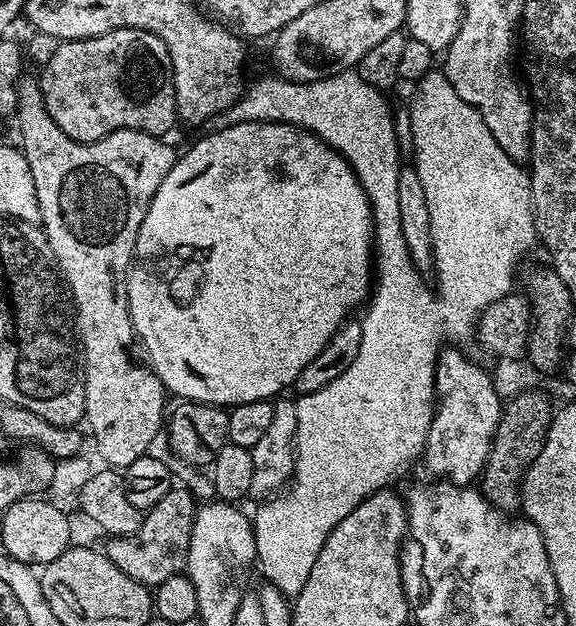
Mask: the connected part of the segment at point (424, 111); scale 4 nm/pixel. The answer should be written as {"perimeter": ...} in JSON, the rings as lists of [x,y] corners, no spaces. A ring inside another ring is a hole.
{"perimeter":[[[431,67],[430,70],[422,76],[422,80],[417,82],[414,93],[414,102],[408,105],[410,110],[410,122],[412,123],[412,135],[414,136],[413,156],[418,156],[416,168],[420,175],[420,183],[424,183],[424,196],[428,199],[428,219],[432,225],[432,247],[434,248],[434,263],[432,272],[438,276],[438,297],[434,297],[432,290],[426,286],[426,281],[422,278],[423,274],[416,268],[410,258],[410,252],[406,249],[404,243],[404,231],[400,231],[400,206],[396,199],[396,179],[400,165],[382,165],[382,157],[386,155],[385,149],[380,149],[377,141],[372,141],[376,136],[376,113],[369,110],[369,104],[376,101],[376,95],[379,90],[374,89],[364,79],[360,79],[357,71],[343,71],[334,73],[330,77],[321,77],[308,83],[295,83],[293,81],[284,81],[277,75],[271,77],[262,77],[259,81],[254,81],[243,88],[242,94],[238,97],[238,102],[232,107],[228,107],[220,115],[216,115],[208,122],[211,130],[226,129],[230,125],[235,125],[243,121],[252,123],[253,121],[281,121],[283,125],[294,125],[298,129],[305,129],[307,133],[313,133],[325,143],[345,157],[346,162],[352,167],[352,171],[357,175],[359,183],[364,187],[366,197],[370,200],[370,214],[374,220],[374,239],[372,242],[373,252],[376,254],[376,284],[368,298],[368,304],[365,306],[366,314],[360,317],[362,322],[362,334],[360,335],[360,352],[356,355],[356,360],[352,362],[352,367],[340,375],[340,379],[332,379],[320,391],[301,394],[294,401],[296,407],[296,435],[294,436],[294,476],[289,482],[285,491],[263,500],[262,505],[255,513],[252,513],[252,522],[255,535],[257,557],[257,568],[262,568],[262,573],[266,576],[265,580],[279,589],[288,599],[298,596],[299,591],[308,583],[308,575],[312,571],[312,563],[316,563],[316,555],[320,555],[320,547],[328,539],[328,535],[344,519],[344,515],[351,513],[357,505],[368,495],[372,495],[378,489],[387,488],[391,484],[390,480],[409,463],[413,457],[421,458],[426,447],[426,436],[430,430],[430,424],[434,419],[434,410],[436,408],[436,394],[434,392],[434,365],[438,361],[438,355],[443,348],[442,340],[447,337],[447,342],[462,343],[465,337],[473,338],[475,336],[475,326],[486,308],[502,296],[511,292],[515,288],[514,272],[518,269],[518,264],[522,261],[522,256],[529,251],[533,245],[536,245],[536,230],[534,228],[534,208],[530,198],[530,174],[519,162],[514,161],[506,154],[504,147],[492,139],[492,131],[488,131],[488,123],[480,119],[480,115],[471,105],[464,103],[460,95],[456,95],[456,87],[448,83],[445,72],[441,68]]]}

